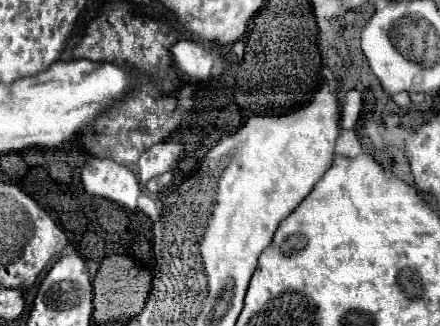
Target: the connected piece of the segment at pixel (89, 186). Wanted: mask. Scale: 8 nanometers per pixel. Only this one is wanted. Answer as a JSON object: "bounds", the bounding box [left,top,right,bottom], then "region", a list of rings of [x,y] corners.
{"bounds":[82,158,140,210],"region":[[[92,158],[82,170],[82,184],[90,196],[106,198],[128,210],[138,208],[140,182],[126,166],[120,166],[106,158]]]}

